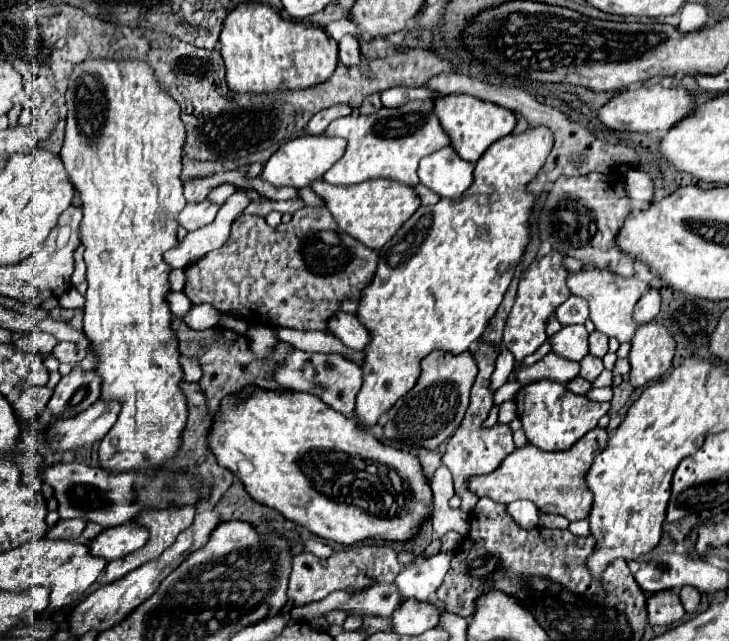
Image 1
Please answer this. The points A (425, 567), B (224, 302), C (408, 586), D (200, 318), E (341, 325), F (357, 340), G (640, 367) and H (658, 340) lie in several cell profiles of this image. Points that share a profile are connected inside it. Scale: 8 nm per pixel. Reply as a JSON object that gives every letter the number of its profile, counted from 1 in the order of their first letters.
{"A":1,"B":2,"C":1,"D":3,"E":4,"F":4,"G":5,"H":5}

